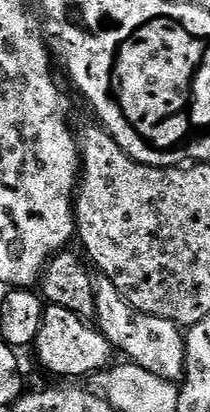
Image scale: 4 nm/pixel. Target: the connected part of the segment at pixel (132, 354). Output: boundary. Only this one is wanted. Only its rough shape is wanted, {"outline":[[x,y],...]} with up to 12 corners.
{"outline":[[102,274],[94,323],[130,363],[182,381],[184,329],[137,312]]}

